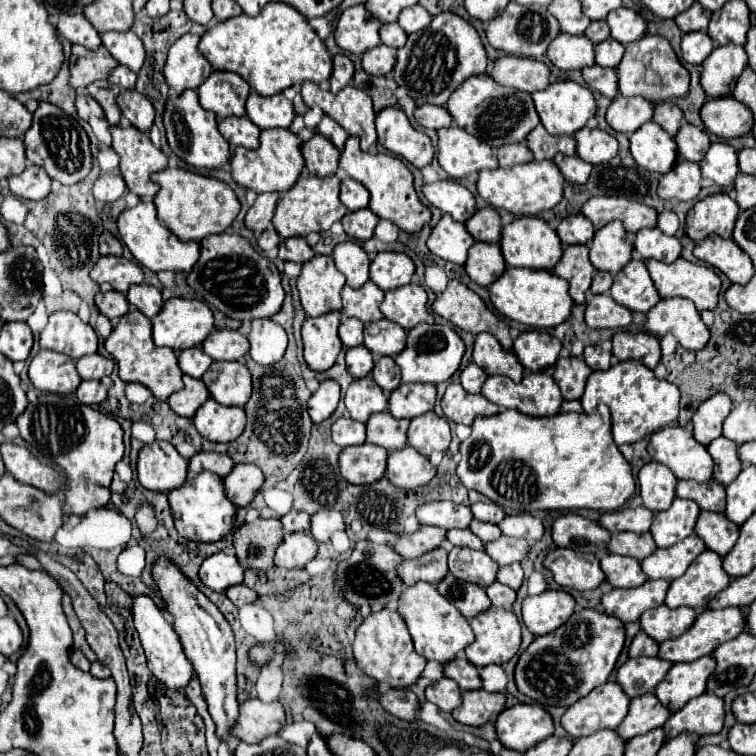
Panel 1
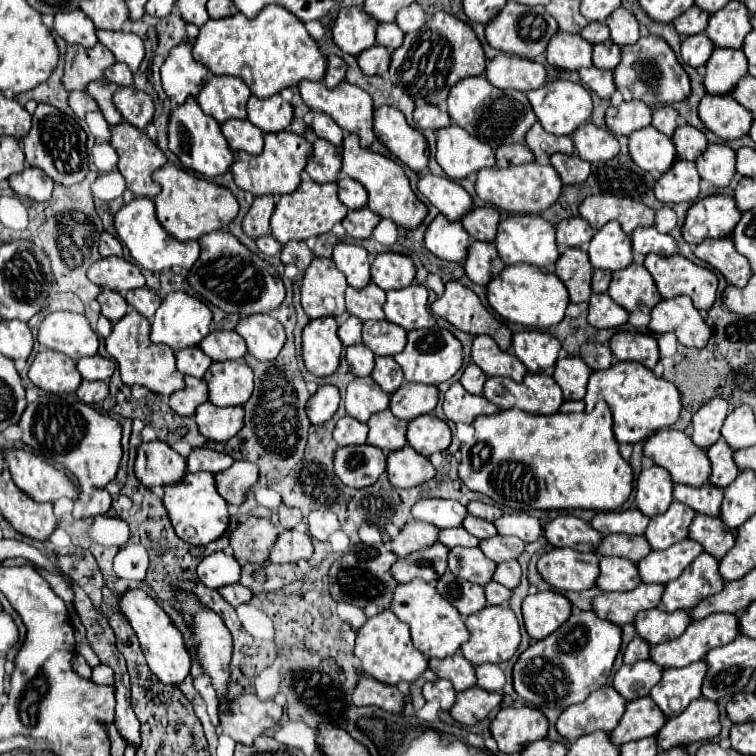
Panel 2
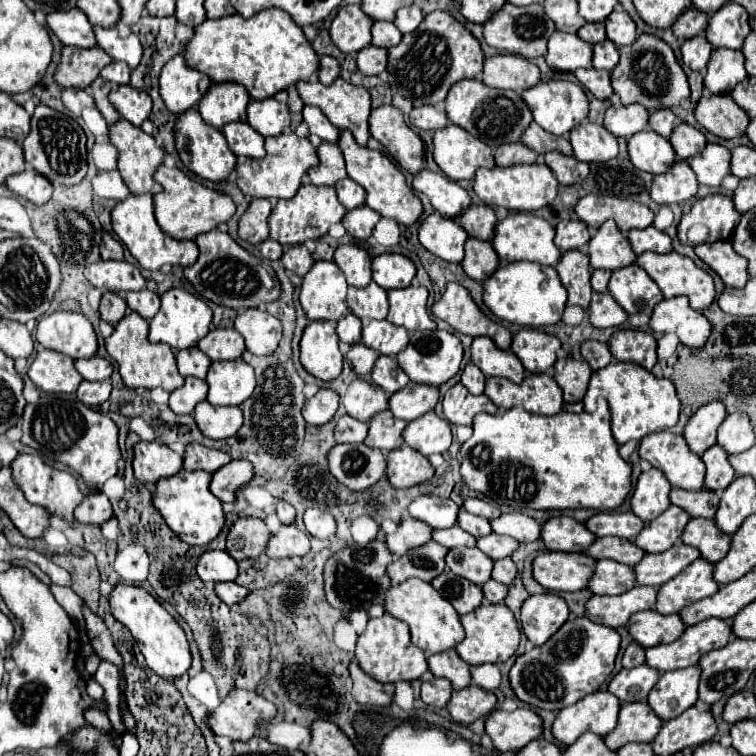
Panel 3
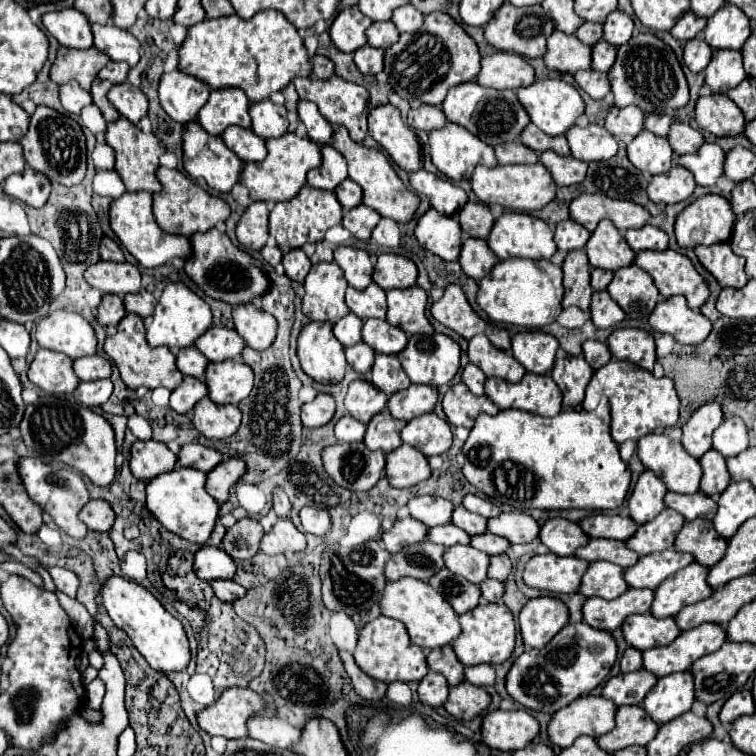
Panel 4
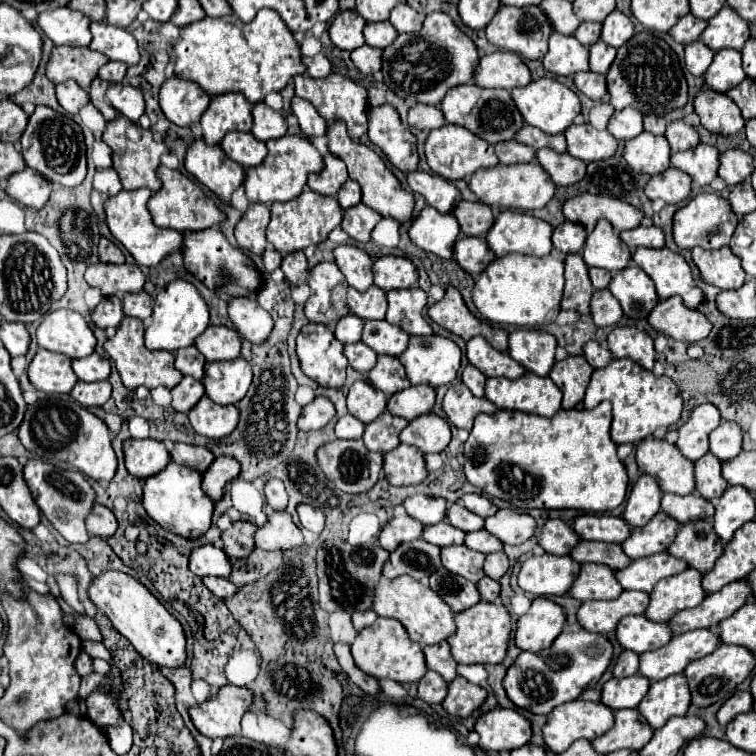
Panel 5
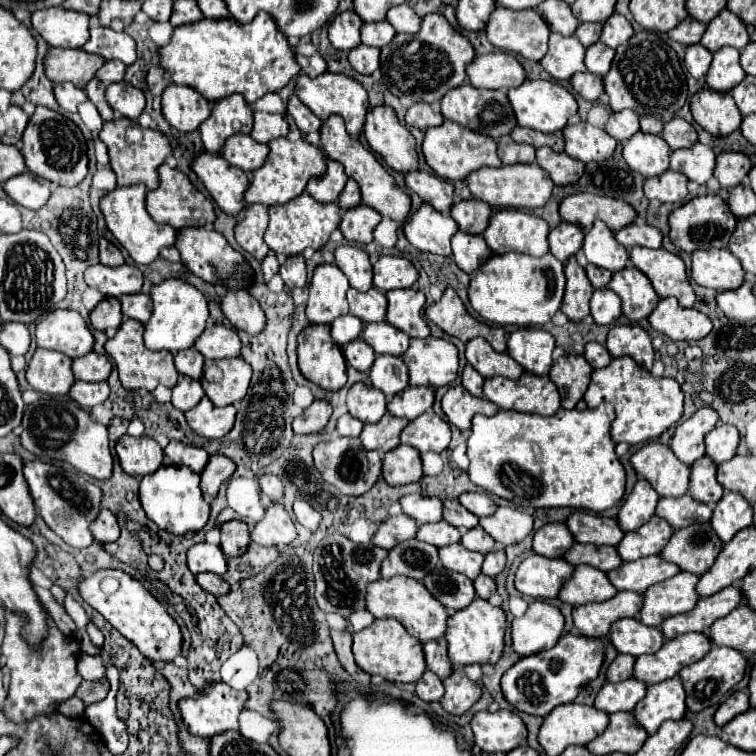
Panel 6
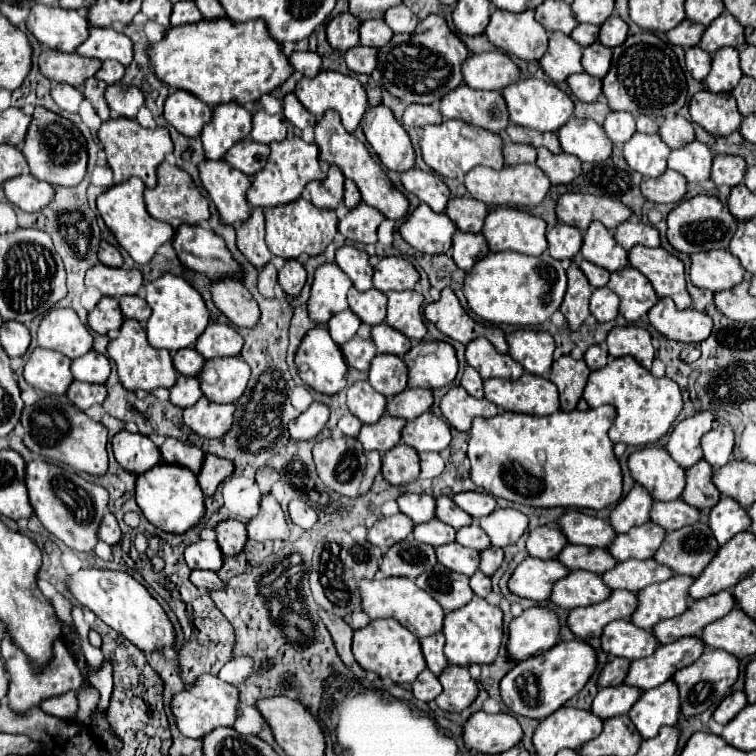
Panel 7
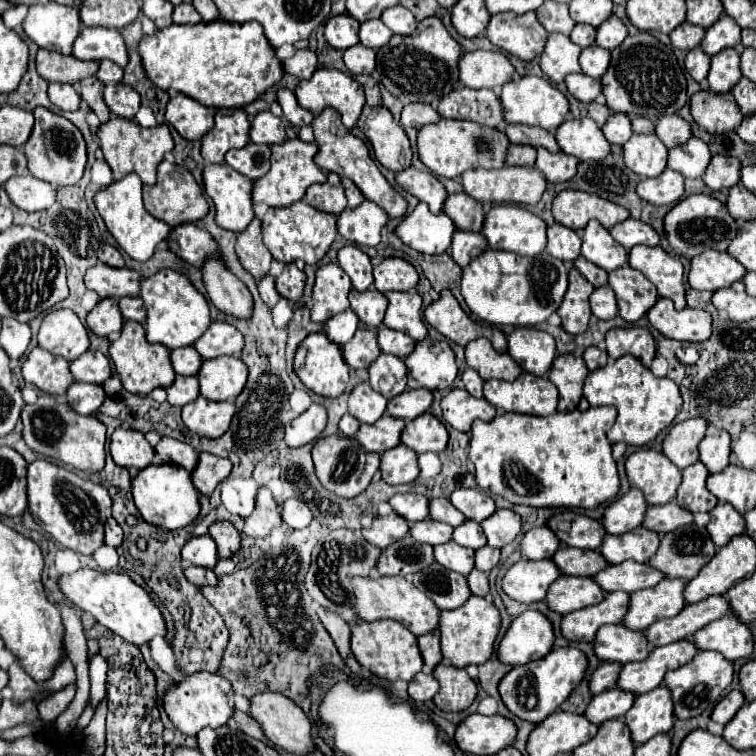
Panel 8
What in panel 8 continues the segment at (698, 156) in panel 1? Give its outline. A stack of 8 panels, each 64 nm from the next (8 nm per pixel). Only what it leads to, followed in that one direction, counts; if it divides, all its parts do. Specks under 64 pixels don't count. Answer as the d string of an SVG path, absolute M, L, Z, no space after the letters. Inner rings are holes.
M672 114L672 116L662 116L658 120L656 134L666 148L674 148L678 144L684 144L686 138L692 136L692 130L684 118L680 118L678 114Z

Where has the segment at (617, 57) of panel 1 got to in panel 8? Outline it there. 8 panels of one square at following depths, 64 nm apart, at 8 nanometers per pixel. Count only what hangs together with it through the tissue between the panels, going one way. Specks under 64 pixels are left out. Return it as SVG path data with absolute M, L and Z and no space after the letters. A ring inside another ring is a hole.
M596 44L588 46L588 48L582 50L582 54L580 54L582 72L588 74L588 76L592 76L592 78L600 78L600 76L606 72L608 64L610 64L610 52L598 48Z

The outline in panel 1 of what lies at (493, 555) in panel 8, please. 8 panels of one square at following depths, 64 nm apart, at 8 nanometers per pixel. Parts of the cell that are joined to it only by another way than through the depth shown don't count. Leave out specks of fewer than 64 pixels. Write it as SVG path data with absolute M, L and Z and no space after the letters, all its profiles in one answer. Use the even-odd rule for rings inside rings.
M514 562L514 564L508 564L508 566L500 566L496 580L500 584L510 586L512 590L518 590L520 584L522 584L522 568L520 568L520 564Z

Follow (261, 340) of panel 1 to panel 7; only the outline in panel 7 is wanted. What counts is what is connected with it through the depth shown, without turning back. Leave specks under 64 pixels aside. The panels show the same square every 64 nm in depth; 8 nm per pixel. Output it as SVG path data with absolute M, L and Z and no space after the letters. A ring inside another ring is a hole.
M220 278L210 284L210 294L216 308L226 314L236 326L254 326L258 322L258 304L246 286L234 278Z

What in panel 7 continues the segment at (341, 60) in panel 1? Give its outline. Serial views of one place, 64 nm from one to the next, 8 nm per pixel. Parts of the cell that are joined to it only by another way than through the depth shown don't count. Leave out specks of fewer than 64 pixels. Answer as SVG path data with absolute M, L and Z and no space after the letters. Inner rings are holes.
M294 52L290 58L288 58L288 62L290 62L290 66L296 70L296 72L300 72L302 76L308 76L308 78L312 78L312 76L316 76L318 74L318 70L322 68L322 60L320 60L320 56L316 54L316 52Z

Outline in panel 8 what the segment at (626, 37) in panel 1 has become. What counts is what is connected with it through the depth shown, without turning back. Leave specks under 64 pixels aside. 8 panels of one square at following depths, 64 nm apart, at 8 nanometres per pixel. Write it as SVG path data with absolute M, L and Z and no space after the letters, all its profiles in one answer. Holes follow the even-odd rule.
M610 16L596 34L596 46L606 48L606 50L614 50L616 46L620 46L624 42L624 38L628 36L626 26L622 24L622 20L618 16Z

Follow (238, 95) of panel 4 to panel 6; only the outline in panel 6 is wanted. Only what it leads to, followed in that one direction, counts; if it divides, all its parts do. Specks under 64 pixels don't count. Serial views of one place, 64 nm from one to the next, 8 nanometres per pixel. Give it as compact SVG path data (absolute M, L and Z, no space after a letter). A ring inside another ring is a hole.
M228 96L214 104L210 118L202 124L200 134L206 152L220 154L226 140L234 134L250 134L252 130L252 110L242 100L242 96Z

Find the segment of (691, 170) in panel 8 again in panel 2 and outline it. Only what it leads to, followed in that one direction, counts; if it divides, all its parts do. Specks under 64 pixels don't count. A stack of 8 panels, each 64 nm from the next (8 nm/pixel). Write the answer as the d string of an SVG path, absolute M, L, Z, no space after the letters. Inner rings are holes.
M708 144L706 152L696 158L696 170L702 180L714 186L728 186L734 176L734 150L726 144Z

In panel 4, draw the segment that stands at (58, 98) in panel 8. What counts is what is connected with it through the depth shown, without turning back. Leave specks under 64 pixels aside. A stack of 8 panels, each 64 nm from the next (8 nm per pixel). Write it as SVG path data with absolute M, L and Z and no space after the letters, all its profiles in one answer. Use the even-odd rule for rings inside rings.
M74 80L68 82L68 84L58 86L58 92L60 92L60 102L62 102L64 110L70 112L70 114L80 114L80 110L84 106L92 104L90 94L86 90L82 90Z

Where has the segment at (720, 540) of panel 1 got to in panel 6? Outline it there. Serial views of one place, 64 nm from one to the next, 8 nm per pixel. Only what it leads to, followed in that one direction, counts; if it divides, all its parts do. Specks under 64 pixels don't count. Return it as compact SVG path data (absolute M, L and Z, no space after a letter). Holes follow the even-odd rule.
M706 522L674 530L672 538L662 548L660 558L676 564L682 572L700 576L714 564L720 550L722 542L714 534L712 526Z

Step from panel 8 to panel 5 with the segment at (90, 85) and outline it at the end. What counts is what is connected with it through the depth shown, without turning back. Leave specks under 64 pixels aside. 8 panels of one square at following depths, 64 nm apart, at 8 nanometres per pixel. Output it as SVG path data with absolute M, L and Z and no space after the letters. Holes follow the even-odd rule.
M94 78L92 80L92 86L90 86L90 102L102 112L102 116L106 120L114 120L116 118L116 110L112 108L112 104L106 100L106 88L108 84L104 80L98 80Z

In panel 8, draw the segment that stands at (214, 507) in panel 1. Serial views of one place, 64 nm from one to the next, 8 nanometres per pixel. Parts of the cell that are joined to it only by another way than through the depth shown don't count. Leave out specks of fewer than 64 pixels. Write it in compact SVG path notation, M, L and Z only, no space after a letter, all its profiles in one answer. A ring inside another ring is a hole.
M150 464L132 478L132 496L140 516L164 530L178 530L196 520L200 512L198 490L190 480L190 472L172 464Z

